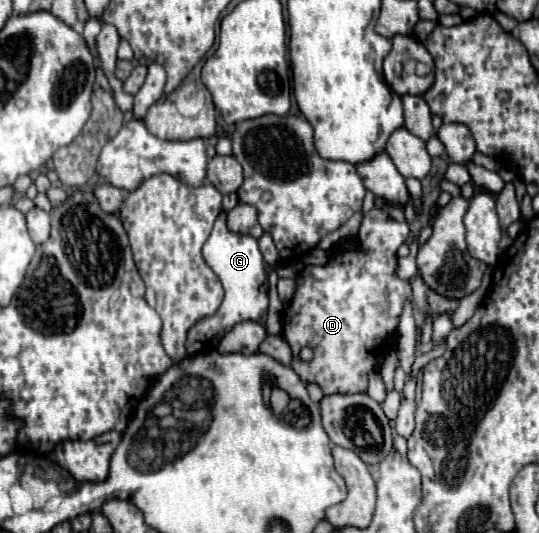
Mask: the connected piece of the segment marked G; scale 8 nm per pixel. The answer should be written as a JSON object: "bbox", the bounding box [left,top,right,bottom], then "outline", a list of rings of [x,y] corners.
{"bbox":[186,212,268,354],"outline":[[[222,212],[212,228],[212,234],[204,242],[204,260],[206,264],[214,270],[214,274],[220,278],[224,286],[224,300],[214,316],[202,318],[198,324],[194,324],[188,332],[186,348],[188,354],[198,354],[198,352],[212,352],[218,348],[222,336],[230,332],[234,324],[246,322],[246,320],[260,320],[266,310],[268,310],[268,280],[266,280],[266,264],[262,260],[260,248],[256,238],[246,236],[246,234],[234,234],[226,226],[226,214]]]}

